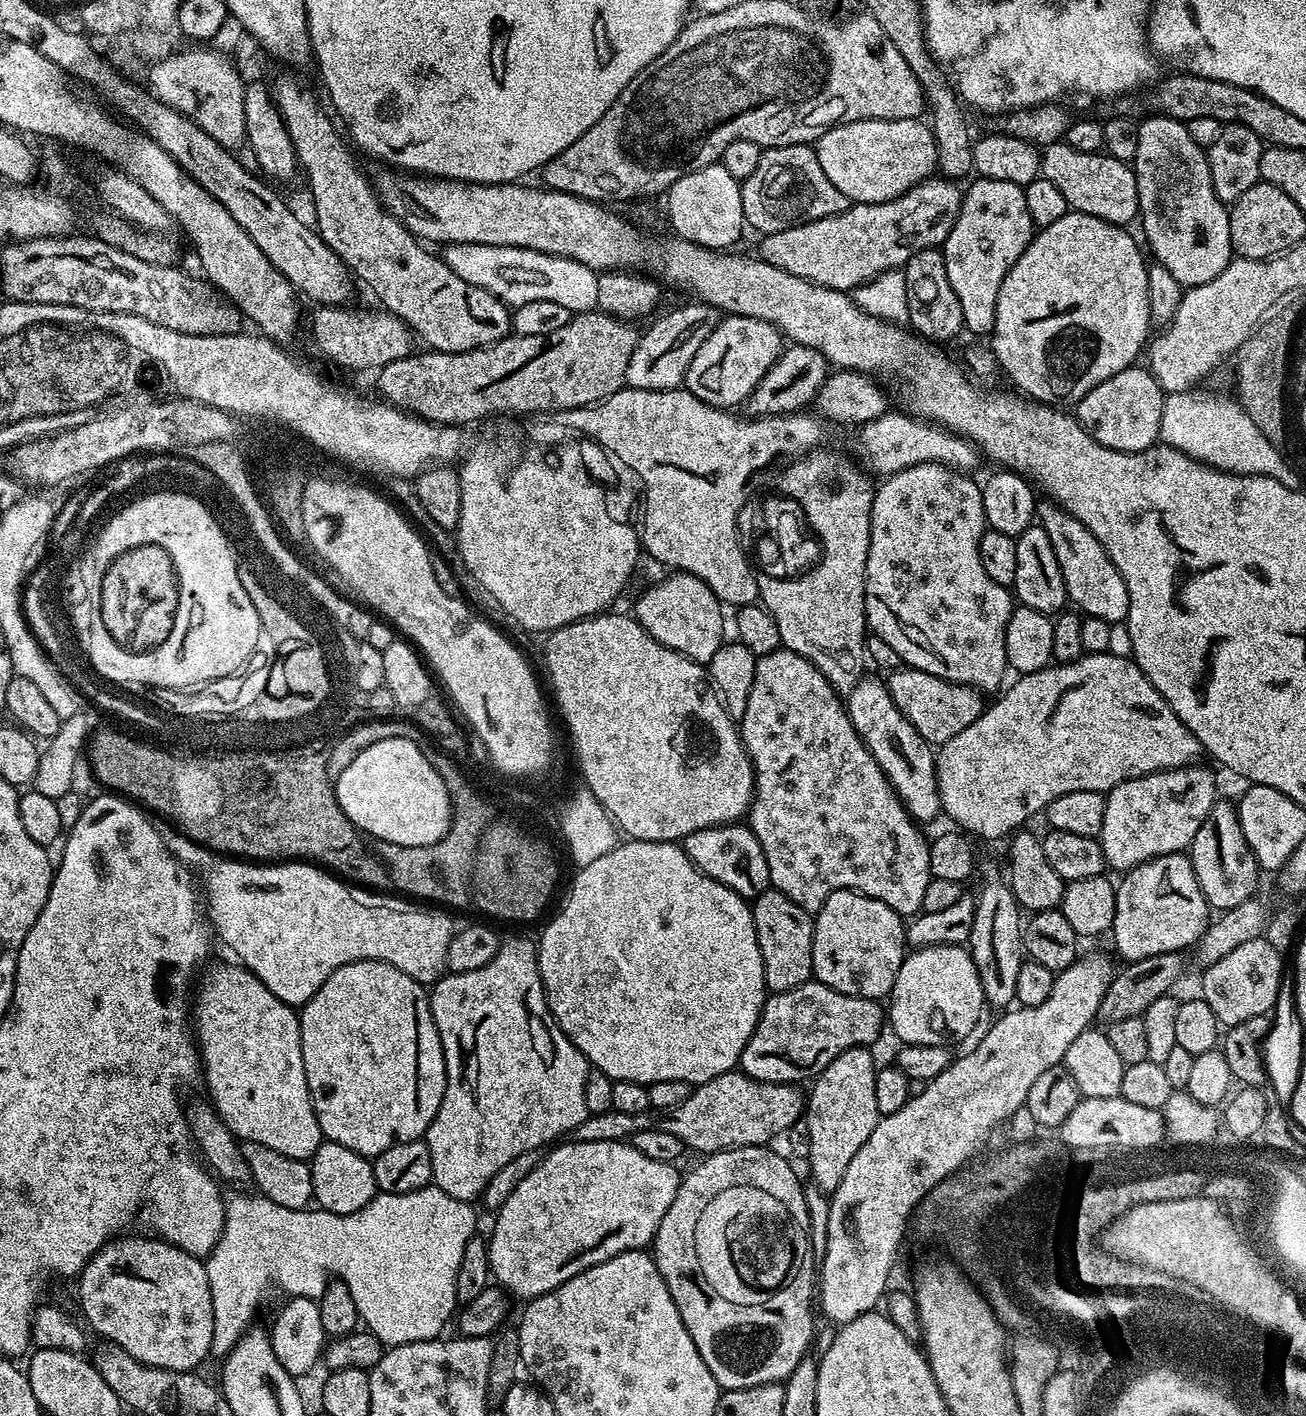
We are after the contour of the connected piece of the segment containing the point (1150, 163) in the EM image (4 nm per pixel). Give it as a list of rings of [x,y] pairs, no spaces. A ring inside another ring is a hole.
[[[1148,114],[1139,121],[1138,154],[1134,161],[1136,185],[1138,186],[1139,223],[1144,223],[1144,236],[1148,239],[1147,251],[1152,251],[1151,259],[1157,264],[1166,266],[1174,278],[1183,284],[1185,289],[1202,286],[1233,260],[1234,253],[1230,242],[1229,209],[1214,194],[1214,182],[1210,182],[1210,166],[1205,149],[1194,142],[1188,132],[1185,121],[1175,120],[1169,116]]]

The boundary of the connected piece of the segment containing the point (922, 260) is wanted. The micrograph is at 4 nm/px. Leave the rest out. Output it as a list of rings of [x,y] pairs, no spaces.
[[[927,248],[915,252],[902,271],[906,278],[906,298],[910,306],[908,324],[928,342],[954,339],[959,332],[962,332],[964,319],[962,306],[958,306],[958,294],[950,290],[950,278],[946,278],[943,251],[940,248]]]

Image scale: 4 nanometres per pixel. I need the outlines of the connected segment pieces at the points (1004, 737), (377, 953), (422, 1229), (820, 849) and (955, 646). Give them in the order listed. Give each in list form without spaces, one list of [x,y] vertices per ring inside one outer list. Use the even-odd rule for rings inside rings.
[[[1109,651],[1089,652],[1080,656],[1072,664],[1053,663],[1037,672],[1025,672],[1016,678],[1012,685],[1010,684],[995,697],[997,700],[993,704],[991,701],[985,707],[984,713],[977,720],[970,722],[970,726],[966,726],[966,730],[954,734],[954,738],[939,745],[936,752],[936,781],[938,782],[938,794],[943,815],[945,817],[948,815],[956,823],[953,825],[957,829],[963,830],[973,837],[985,836],[988,840],[996,840],[999,836],[1004,835],[1007,837],[1009,834],[1023,829],[1027,825],[1024,823],[1031,816],[1036,816],[1039,812],[1041,815],[1047,809],[1048,804],[1054,802],[1054,798],[1062,798],[1062,794],[1074,794],[1074,790],[1090,790],[1107,794],[1124,780],[1133,780],[1151,772],[1165,772],[1168,768],[1187,768],[1189,764],[1197,763],[1201,759],[1199,756],[1202,756],[1202,749],[1198,738],[1194,738],[1194,734],[1190,734],[1190,730],[1180,721],[1178,714],[1174,714],[1174,710],[1170,710],[1166,698],[1162,698],[1159,690],[1148,681],[1146,674],[1142,674],[1136,661],[1131,658],[1116,657]]]
[[[240,858],[221,861],[208,876],[207,919],[213,929],[216,927],[220,931],[221,942],[236,952],[235,959],[249,968],[274,998],[282,998],[282,1002],[293,1006],[303,1006],[318,986],[338,970],[338,966],[359,960],[381,960],[392,964],[402,970],[402,974],[410,974],[410,978],[425,986],[435,984],[445,975],[448,967],[446,950],[450,950],[454,931],[447,911],[436,906],[417,906],[408,898],[382,896],[386,894],[353,886],[307,862],[245,862]]]
[[[429,1186],[422,1190],[414,1190],[410,1194],[390,1194],[380,1192],[362,1210],[354,1210],[354,1214],[330,1214],[323,1210],[290,1210],[286,1206],[278,1206],[270,1202],[266,1197],[259,1194],[252,1196],[228,1196],[224,1206],[224,1229],[214,1246],[214,1250],[206,1257],[206,1274],[210,1278],[210,1298],[214,1306],[214,1338],[212,1339],[211,1355],[223,1358],[235,1344],[240,1341],[242,1334],[253,1327],[256,1311],[260,1303],[268,1296],[268,1291],[277,1284],[285,1297],[301,1296],[319,1301],[320,1295],[324,1292],[324,1286],[333,1277],[344,1281],[350,1286],[350,1294],[354,1297],[354,1306],[358,1310],[363,1327],[372,1332],[386,1346],[397,1344],[413,1344],[414,1342],[431,1342],[441,1335],[440,1332],[454,1316],[454,1282],[458,1278],[458,1266],[462,1263],[462,1254],[466,1251],[466,1242],[470,1242],[472,1236],[477,1235],[476,1212],[473,1205],[466,1200],[450,1198],[442,1189]]]
[[[778,647],[770,654],[757,659],[754,686],[750,686],[750,698],[746,698],[746,710],[738,721],[738,727],[740,741],[744,743],[744,748],[752,760],[752,771],[756,773],[752,806],[746,813],[746,820],[762,846],[762,854],[766,854],[766,866],[770,870],[769,885],[786,894],[790,902],[798,902],[798,906],[802,906],[802,910],[806,910],[809,914],[819,912],[832,892],[851,888],[853,892],[860,892],[863,896],[869,896],[878,902],[886,902],[886,906],[890,906],[890,910],[894,910],[899,916],[915,917],[922,909],[922,897],[926,895],[926,886],[934,879],[930,870],[929,837],[927,835],[924,837],[920,833],[921,825],[909,816],[903,802],[890,786],[886,774],[882,774],[878,762],[874,762],[870,750],[850,722],[841,693],[832,687],[830,681],[806,658],[790,651],[789,648]]]
[[[915,464],[901,472],[895,472],[875,489],[870,514],[870,550],[866,558],[866,582],[864,583],[864,617],[868,619],[868,628],[898,654],[898,658],[907,667],[917,668],[926,674],[934,674],[943,680],[955,684],[968,684],[979,688],[985,694],[992,694],[1005,683],[1004,672],[1009,671],[1006,658],[1006,626],[1014,607],[1014,596],[1009,589],[1003,588],[994,578],[986,575],[982,558],[978,558],[978,546],[986,530],[984,511],[982,510],[981,485],[972,481],[971,475],[948,468],[944,464]]]

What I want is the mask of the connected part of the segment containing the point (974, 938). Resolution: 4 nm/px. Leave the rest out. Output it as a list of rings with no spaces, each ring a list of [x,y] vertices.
[[[981,859],[978,864],[978,880],[979,876],[980,893],[975,893],[974,896],[974,922],[970,926],[966,947],[972,953],[972,961],[980,975],[985,1001],[991,1007],[993,1004],[1000,1008],[996,1010],[1004,1010],[1016,999],[1019,968],[1026,961],[1026,953],[1022,947],[1022,909],[1001,869],[1000,872],[996,869],[994,861]]]

